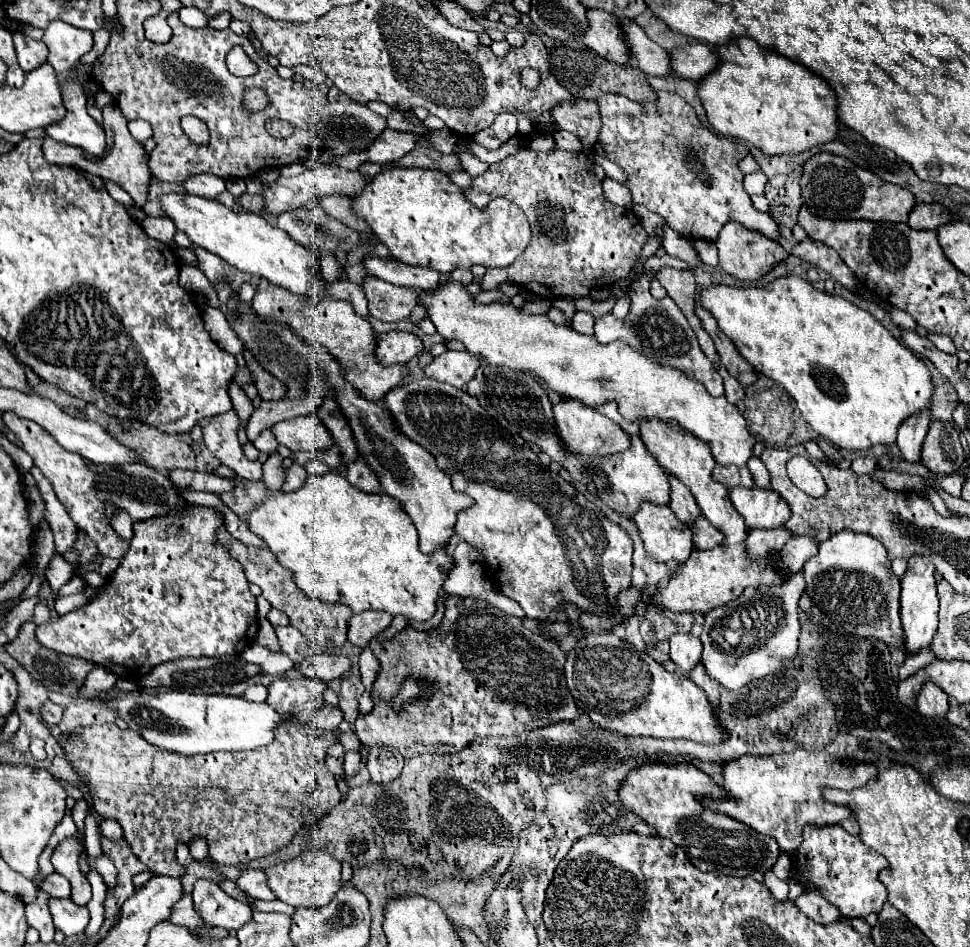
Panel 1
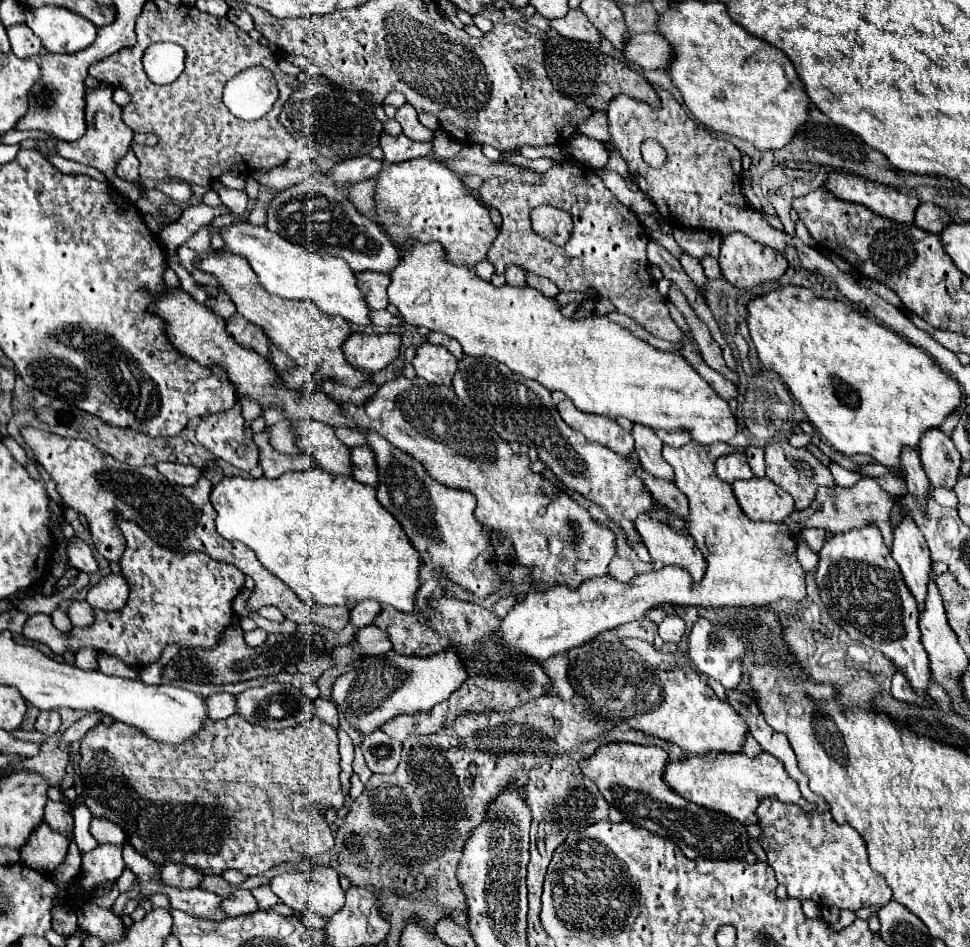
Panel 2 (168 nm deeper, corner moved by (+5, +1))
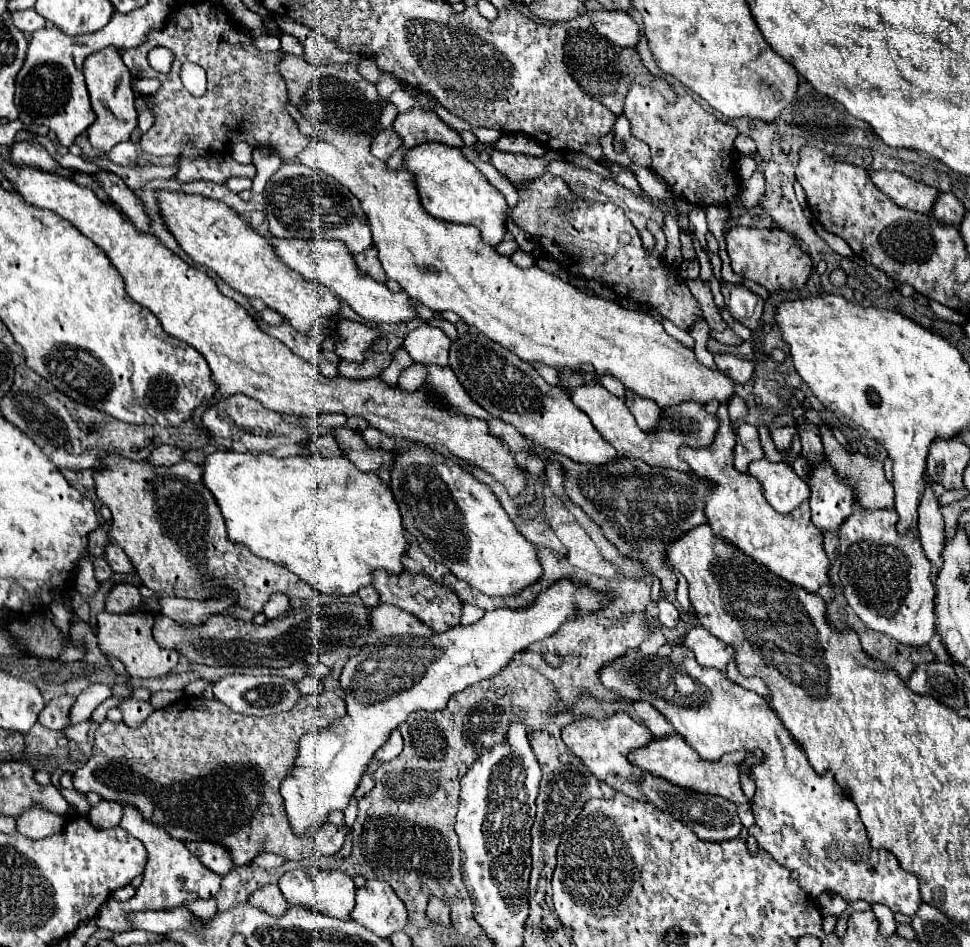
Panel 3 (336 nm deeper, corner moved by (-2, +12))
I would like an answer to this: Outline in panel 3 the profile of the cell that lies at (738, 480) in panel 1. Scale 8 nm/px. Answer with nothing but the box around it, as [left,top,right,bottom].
[734,425,762,473]

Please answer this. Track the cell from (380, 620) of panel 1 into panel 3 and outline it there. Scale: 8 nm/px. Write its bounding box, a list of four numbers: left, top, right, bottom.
[358,585,380,607]

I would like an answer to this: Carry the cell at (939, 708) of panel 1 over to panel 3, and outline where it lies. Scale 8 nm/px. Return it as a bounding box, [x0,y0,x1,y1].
[838,509,934,647]

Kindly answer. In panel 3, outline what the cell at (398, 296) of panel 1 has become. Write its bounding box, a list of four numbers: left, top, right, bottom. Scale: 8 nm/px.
[354,247,386,283]

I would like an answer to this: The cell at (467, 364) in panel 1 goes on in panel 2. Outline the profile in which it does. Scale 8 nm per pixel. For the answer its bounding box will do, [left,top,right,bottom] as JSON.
[413,342,457,386]

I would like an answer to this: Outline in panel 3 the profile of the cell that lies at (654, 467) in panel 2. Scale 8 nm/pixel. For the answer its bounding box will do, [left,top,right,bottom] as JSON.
[626,391,660,433]

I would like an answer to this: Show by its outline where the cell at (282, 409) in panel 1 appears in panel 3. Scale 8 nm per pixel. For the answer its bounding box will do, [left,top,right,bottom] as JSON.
[158,191,340,337]

